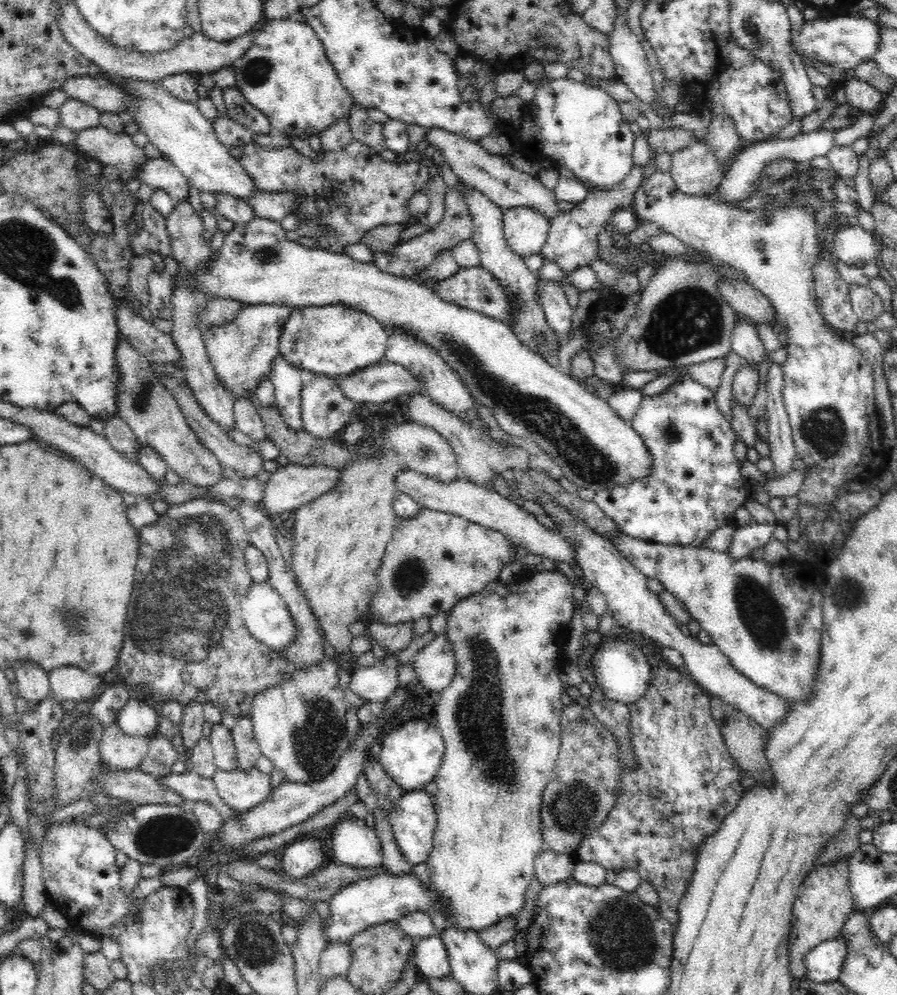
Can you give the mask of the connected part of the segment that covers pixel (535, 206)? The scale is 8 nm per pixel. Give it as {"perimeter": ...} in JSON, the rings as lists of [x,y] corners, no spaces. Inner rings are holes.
{"perimeter":[[[432,127],[426,132],[426,142],[432,148],[436,148],[444,157],[444,163],[452,168],[456,177],[462,183],[469,184],[471,188],[482,192],[502,210],[510,208],[527,207],[545,215],[552,220],[562,212],[555,192],[544,187],[536,176],[512,167],[507,157],[490,154],[477,142],[468,140],[459,134],[442,130],[440,127]]]}

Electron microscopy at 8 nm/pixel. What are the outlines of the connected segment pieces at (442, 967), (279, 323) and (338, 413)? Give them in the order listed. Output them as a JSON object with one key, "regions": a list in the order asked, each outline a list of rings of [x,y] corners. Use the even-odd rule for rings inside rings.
{"regions":[[[[439,934],[421,940],[416,947],[414,957],[422,975],[439,979],[451,974],[446,946]]],[[[246,305],[230,323],[214,325],[206,330],[202,339],[206,345],[206,352],[210,364],[214,365],[216,377],[222,383],[222,387],[232,394],[235,399],[247,399],[246,390],[251,390],[255,395],[255,388],[262,379],[269,379],[270,367],[273,360],[280,357],[280,336],[286,320],[290,317],[294,308],[288,305]]],[[[314,373],[311,382],[306,382],[301,388],[301,417],[303,430],[316,438],[328,438],[339,435],[343,428],[355,417],[354,401],[342,395],[338,380],[344,376],[328,376]]]]}

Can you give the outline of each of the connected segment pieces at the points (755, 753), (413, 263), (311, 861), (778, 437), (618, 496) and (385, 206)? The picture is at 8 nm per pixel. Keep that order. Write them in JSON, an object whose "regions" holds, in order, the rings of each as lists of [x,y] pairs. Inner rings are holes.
{"regions":[[[[712,696],[711,698],[712,717],[718,722],[726,748],[734,758],[740,768],[746,770],[750,776],[760,784],[770,784],[774,782],[774,773],[770,767],[770,761],[766,759],[767,731],[752,717],[740,710],[732,707],[730,704],[722,701],[722,698]]],[[[458,182],[458,185],[455,187],[456,188],[449,189],[448,186],[446,186],[445,216],[434,230],[420,234],[420,236],[415,236],[410,240],[402,241],[399,246],[394,248],[393,252],[374,253],[372,264],[374,264],[378,270],[388,274],[405,279],[412,279],[420,272],[426,270],[438,254],[441,254],[442,250],[451,250],[454,246],[460,244],[460,242],[470,239],[474,230],[472,215],[470,215],[468,207],[466,207],[466,202],[464,202],[464,193],[462,193],[460,182]]],[[[303,835],[281,850],[282,873],[290,879],[307,877],[324,862],[322,842],[313,836]]],[[[771,363],[766,381],[766,412],[768,421],[768,439],[770,460],[774,463],[775,476],[785,476],[792,470],[792,464],[798,457],[795,449],[788,413],[782,398],[784,373],[778,363]]],[[[685,376],[683,379],[675,381],[664,391],[653,397],[644,396],[642,402],[638,405],[635,415],[632,417],[630,423],[634,427],[634,430],[636,430],[638,434],[642,435],[642,440],[646,443],[648,451],[650,451],[651,458],[653,458],[652,474],[650,474],[646,480],[642,480],[642,482],[634,480],[634,482],[628,482],[628,484],[614,486],[614,488],[610,488],[610,490],[606,490],[604,488],[604,490],[596,492],[593,500],[606,513],[606,516],[614,521],[616,528],[621,530],[622,533],[630,535],[632,538],[638,538],[646,542],[661,545],[694,545],[694,547],[703,547],[706,538],[708,538],[714,530],[718,530],[718,528],[722,528],[724,525],[736,526],[734,511],[739,506],[743,506],[744,501],[750,498],[750,490],[753,482],[747,480],[746,477],[743,477],[740,474],[740,467],[742,467],[742,463],[738,460],[738,458],[736,458],[734,452],[732,451],[732,446],[734,446],[734,442],[736,442],[734,429],[732,429],[732,425],[730,423],[731,421],[728,421],[718,409],[716,400],[714,399],[714,394],[715,392],[706,387],[706,385]]],[[[354,139],[341,150],[326,151],[321,147],[319,152],[320,157],[314,159],[290,145],[274,149],[252,142],[242,147],[239,163],[256,189],[300,197],[300,206],[292,214],[300,224],[293,230],[298,236],[312,238],[320,249],[345,254],[348,245],[363,243],[366,232],[376,226],[410,220],[409,201],[429,180],[425,162],[386,161],[368,145]],[[323,229],[330,229],[332,234],[320,234]]]]}

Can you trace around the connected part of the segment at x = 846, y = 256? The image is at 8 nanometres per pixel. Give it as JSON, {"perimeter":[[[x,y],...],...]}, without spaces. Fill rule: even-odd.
{"perimeter":[[[860,225],[840,226],[834,232],[834,251],[838,261],[861,269],[878,256],[872,231],[864,230]]]}

